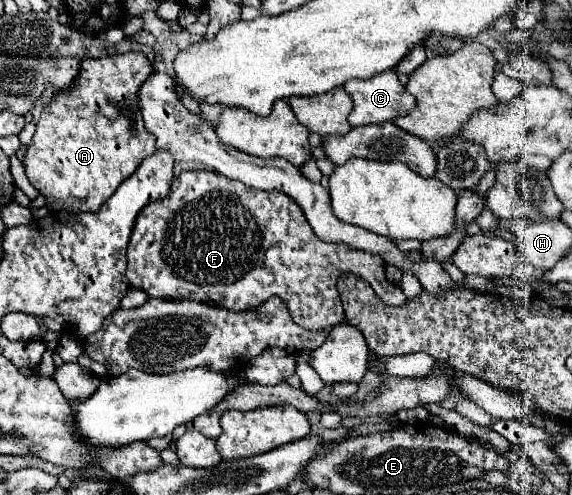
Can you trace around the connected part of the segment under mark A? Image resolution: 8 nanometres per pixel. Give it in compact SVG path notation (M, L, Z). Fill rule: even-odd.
M144 53L84 59L80 81L76 81L68 93L56 93L50 105L42 111L42 117L36 123L36 133L24 157L24 167L30 183L40 191L42 197L46 197L46 207L50 211L100 211L102 203L110 199L116 187L156 151L156 141L150 133L146 133L140 111L136 109L136 89L140 89L140 81L144 81L148 73L152 73L152 65ZM119 107L124 107L124 114Z

